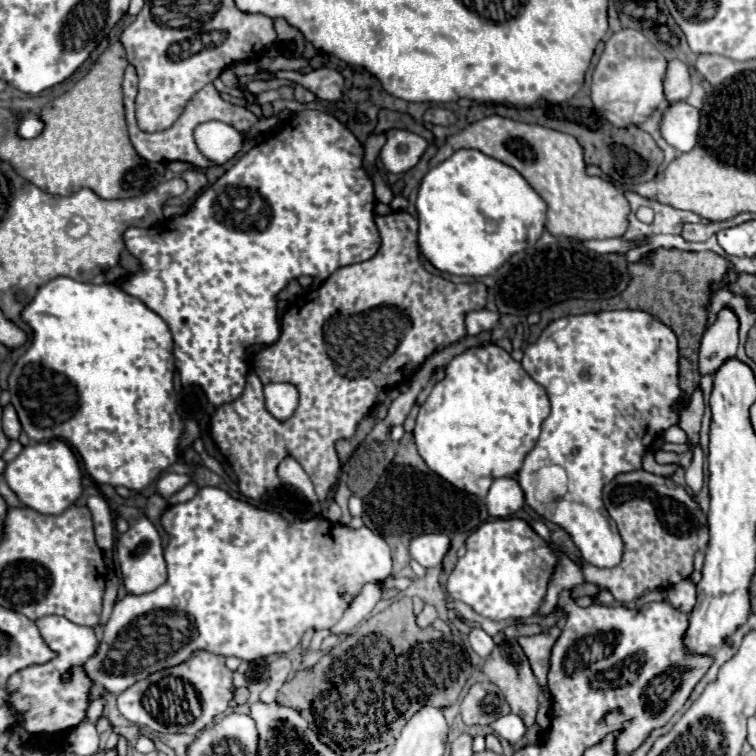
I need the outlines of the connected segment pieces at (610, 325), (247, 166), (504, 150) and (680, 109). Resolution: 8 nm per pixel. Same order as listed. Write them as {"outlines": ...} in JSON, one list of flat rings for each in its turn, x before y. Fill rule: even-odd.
{"outlines":[[[614,310,580,316,564,316,548,324,536,344,524,350,522,366,532,380,546,388,550,398,550,416,542,422,542,434,536,446,526,454,518,472,518,484,524,490,526,504,544,520,566,530,590,564,598,568,616,566,622,558,622,540,616,524,602,504,602,488,618,474,642,468,642,458,660,432,678,426,688,396,678,386,678,338,658,318,644,310],[558,464,568,472,568,492,556,502,538,502,534,496,536,474,542,466]],[[302,110,294,116,288,130,284,130,280,136,264,140,262,144,256,144,224,176,220,176,210,188,206,188,202,194,198,194,192,208,186,214,176,216,172,220,164,220,164,222,160,222,160,226,128,228,124,232,124,246,134,258,140,260,140,268,136,274,132,274,132,278,128,278,122,284,122,290,126,294,142,300,150,310,154,310,158,316,162,316,162,320,168,324,168,328,174,336,174,358,176,358,176,370,180,372,182,386,200,386,212,408,220,408,222,404,234,402,236,398,242,396,244,386,246,386,246,376,248,376,246,348,254,346,254,344,268,346,278,340,280,324,278,324,278,312,276,312,276,304,278,304,276,296,278,296,278,292,282,292,288,286,290,280,308,274,308,276,316,278,318,282,322,282,334,270,348,266,348,264,364,262,378,252,380,236,378,236,378,230,374,224,376,198,374,198,372,180,362,170,362,156,364,156,362,144,334,116,320,112,320,110]],[[486,116,462,132,454,134,434,156,430,166,450,158,462,148,474,148,492,156,512,168,516,168,526,182,546,200,548,220,546,230,552,236,566,236,576,242,586,240,606,240,624,236,628,230,630,204,626,196,608,180,588,176,584,172,582,148,576,138,562,134,538,124,524,124,502,116]],[[676,102,664,108,658,128,662,138,672,148,676,148,678,152,688,152,696,144,698,126,700,126,700,112,686,102]]]}

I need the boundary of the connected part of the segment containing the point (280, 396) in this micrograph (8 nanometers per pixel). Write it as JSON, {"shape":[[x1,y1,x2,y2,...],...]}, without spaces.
{"shape":[[266,384,264,386,266,410,278,418,286,420,298,406,298,390,292,384]]}

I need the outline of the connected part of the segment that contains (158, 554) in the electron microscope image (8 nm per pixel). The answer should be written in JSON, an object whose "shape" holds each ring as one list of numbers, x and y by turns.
{"shape":[[144,516,136,518,130,524,128,532,118,538,118,560,120,560,120,570,122,570,122,578,128,594,134,594,134,596,148,594,166,582,166,562,162,556,162,540,154,524]]}

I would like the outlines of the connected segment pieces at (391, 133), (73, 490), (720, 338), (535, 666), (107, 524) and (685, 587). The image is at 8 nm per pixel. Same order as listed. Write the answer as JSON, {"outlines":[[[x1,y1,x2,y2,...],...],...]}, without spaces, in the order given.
{"outlines":[[[388,130,386,144,382,148,382,162,390,172,406,172,414,168,428,148,428,142,408,130]],[[62,440,28,444,12,462,6,464,4,478,18,500,40,514,60,514,82,494,82,472,78,460]],[[724,306,714,324,704,332,700,344,700,374,714,374,726,358,736,356,738,350,738,316]],[[552,626,550,630,536,634,536,636,522,636,518,638,524,654,530,660,530,666,534,670,534,676,538,678,540,686,546,690,546,672,548,672,548,656,552,650,552,644,560,636,560,628]],[[88,496,86,504,88,504,88,508,92,512,92,520,94,520,96,544,102,550,112,550,116,532,114,532,114,516,112,516,108,502,102,496]],[[682,580,680,584,668,588,668,602,682,612,692,612,696,604,696,584,692,580]]]}

